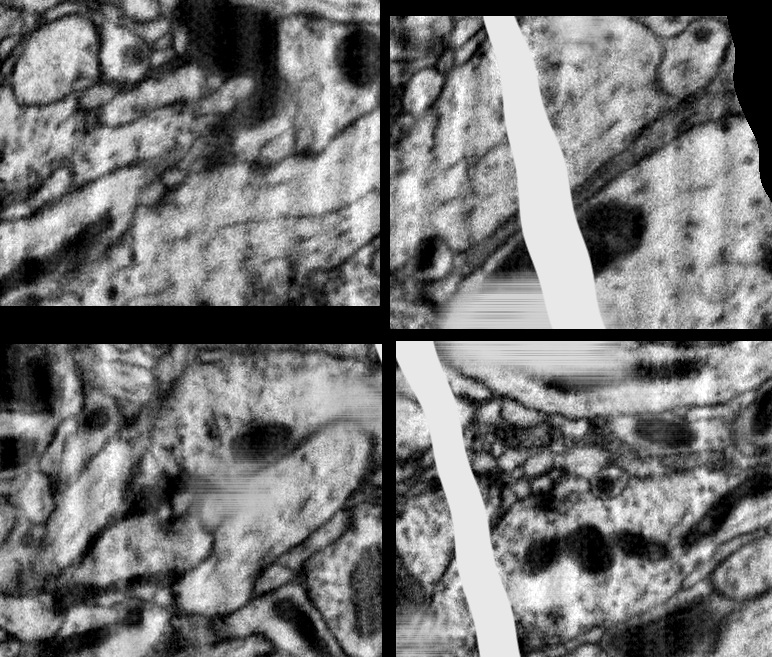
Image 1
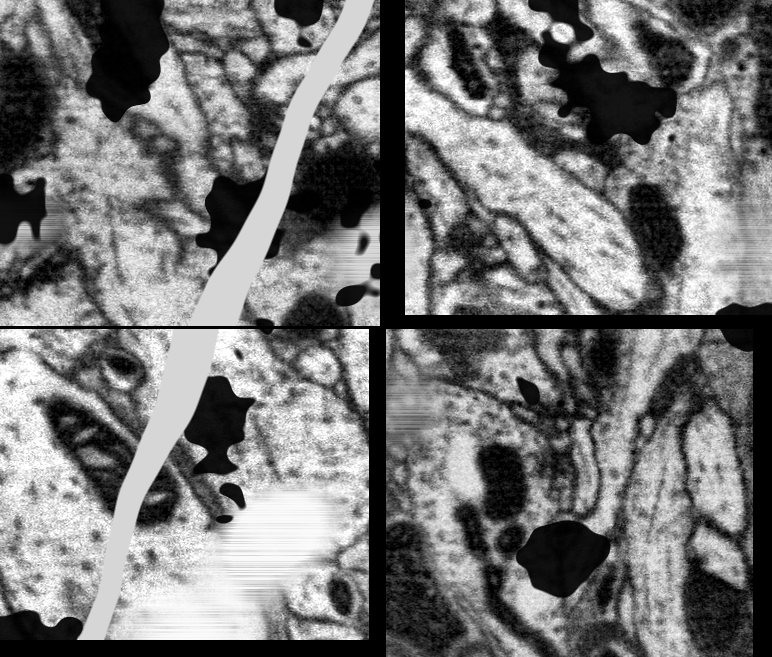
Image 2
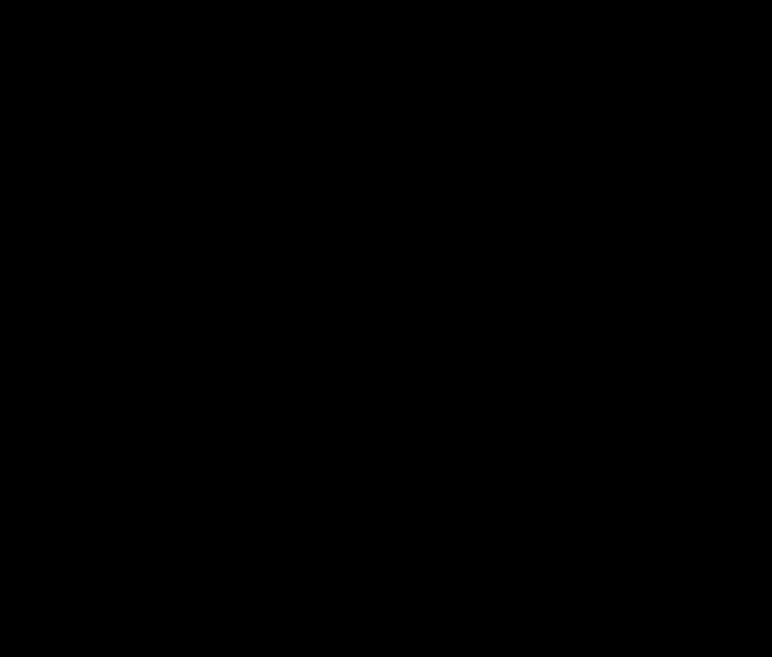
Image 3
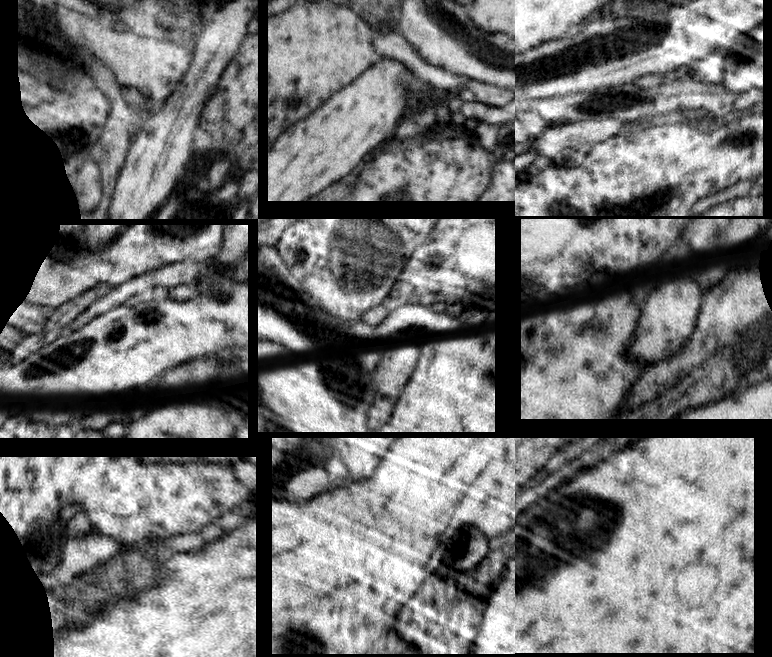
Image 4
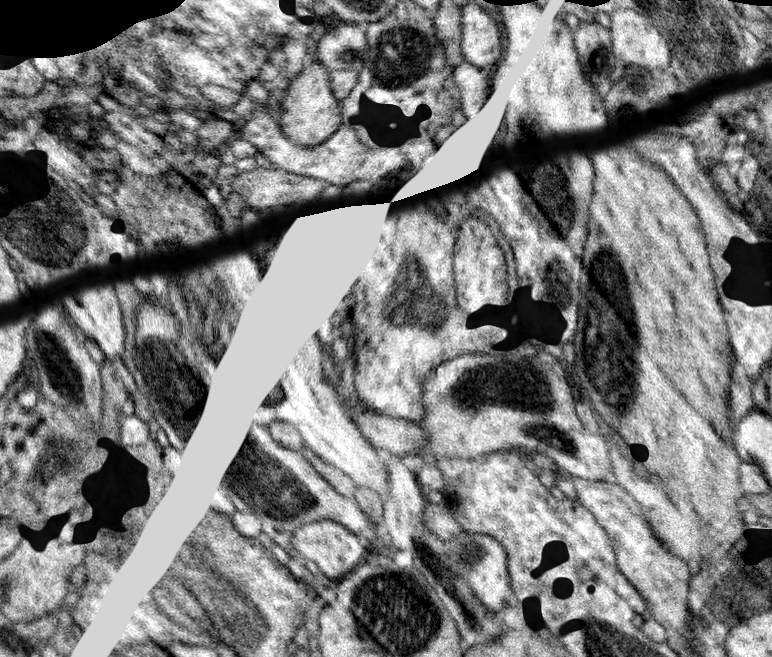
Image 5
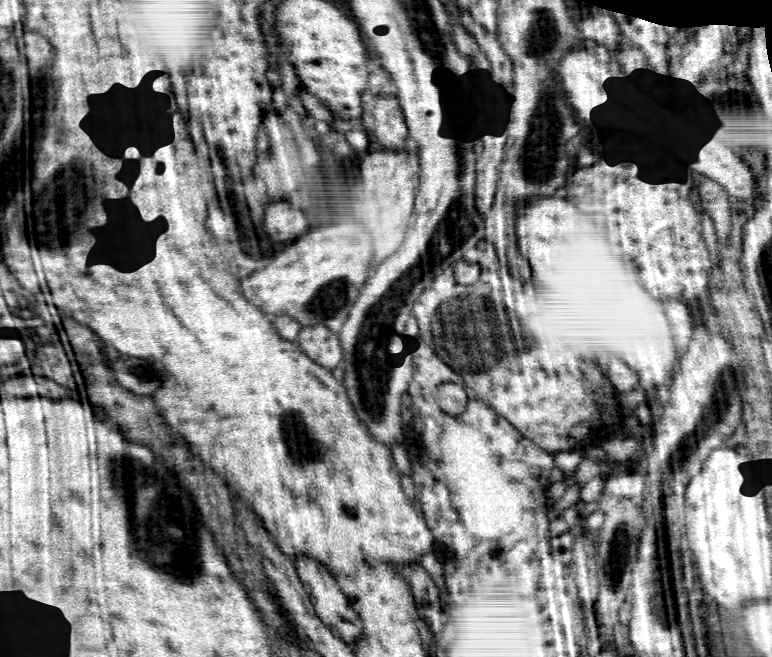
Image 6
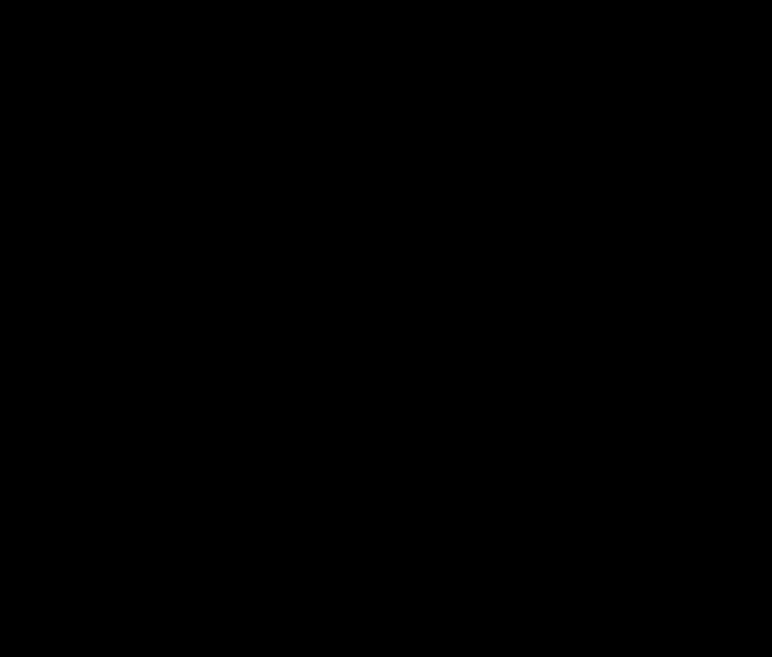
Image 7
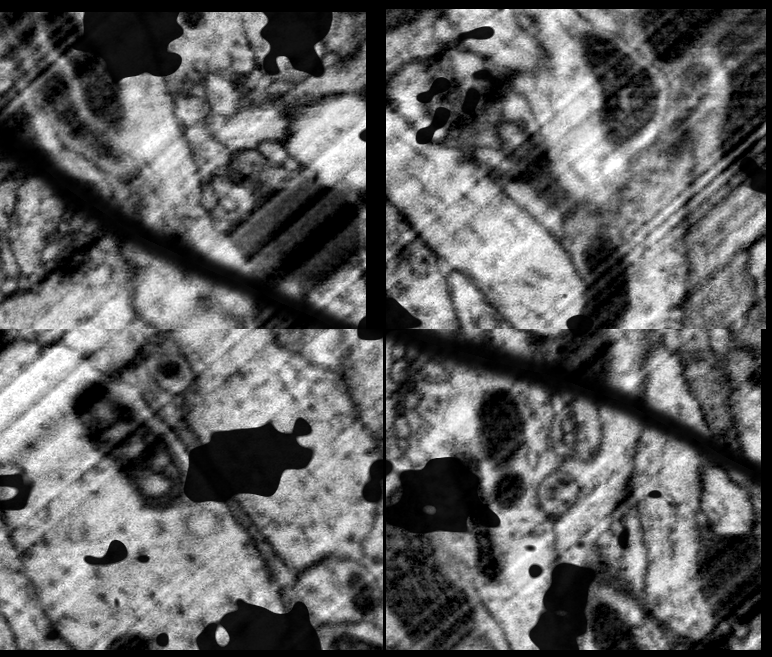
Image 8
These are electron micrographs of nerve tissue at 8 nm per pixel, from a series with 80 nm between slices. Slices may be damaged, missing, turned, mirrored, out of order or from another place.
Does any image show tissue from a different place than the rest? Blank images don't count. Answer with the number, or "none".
5

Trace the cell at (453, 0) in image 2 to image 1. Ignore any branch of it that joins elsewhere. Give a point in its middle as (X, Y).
(30, 618)

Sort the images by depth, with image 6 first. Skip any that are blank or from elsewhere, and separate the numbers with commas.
6, 4, 1, 2, 8

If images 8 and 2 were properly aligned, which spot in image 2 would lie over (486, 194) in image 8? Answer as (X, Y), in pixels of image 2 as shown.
(528, 155)

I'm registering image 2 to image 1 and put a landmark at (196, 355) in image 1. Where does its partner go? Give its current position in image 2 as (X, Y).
(741, 163)

